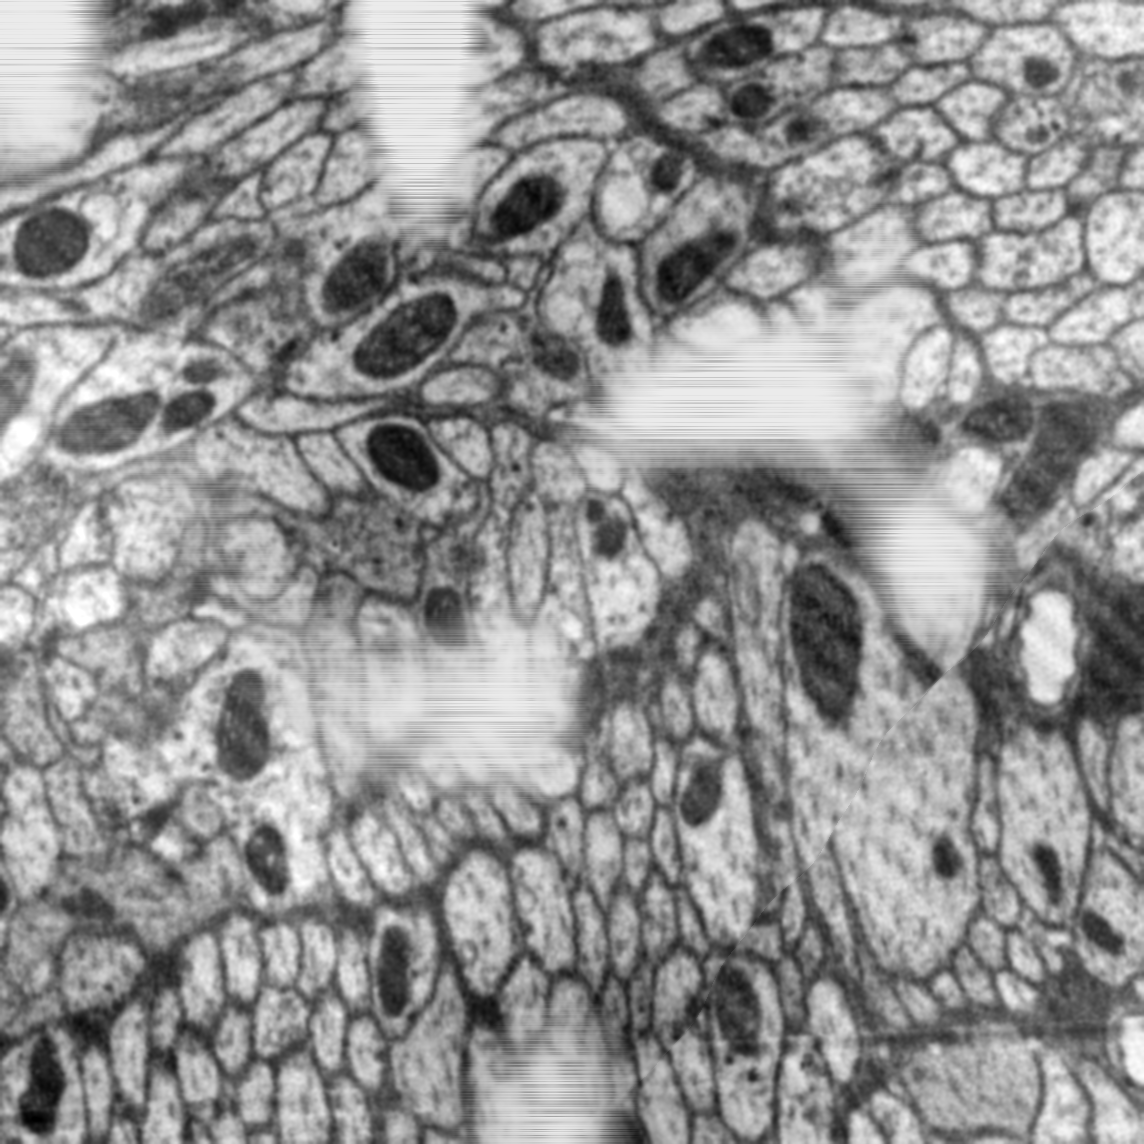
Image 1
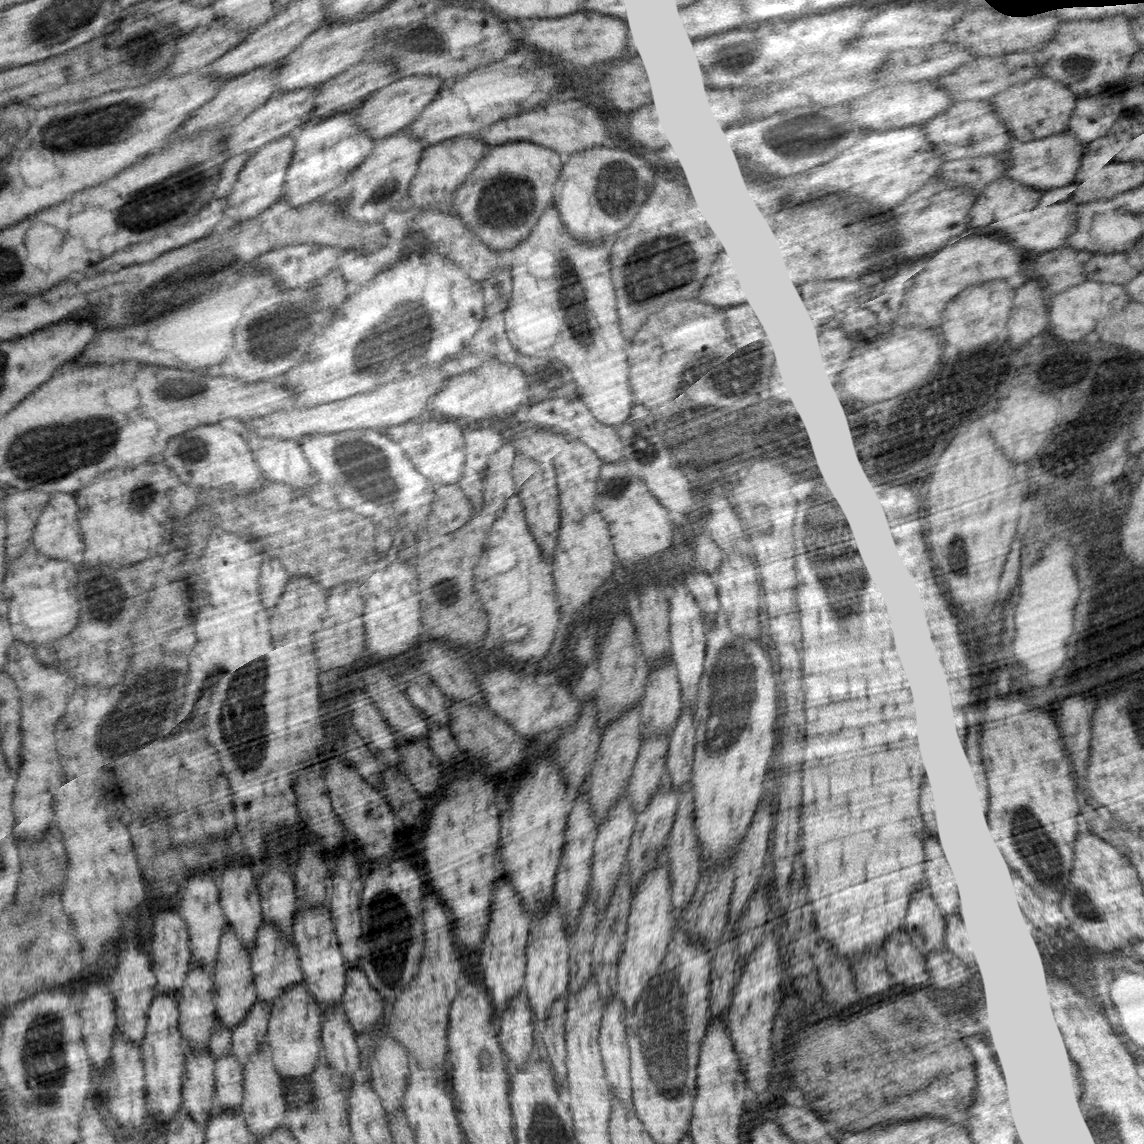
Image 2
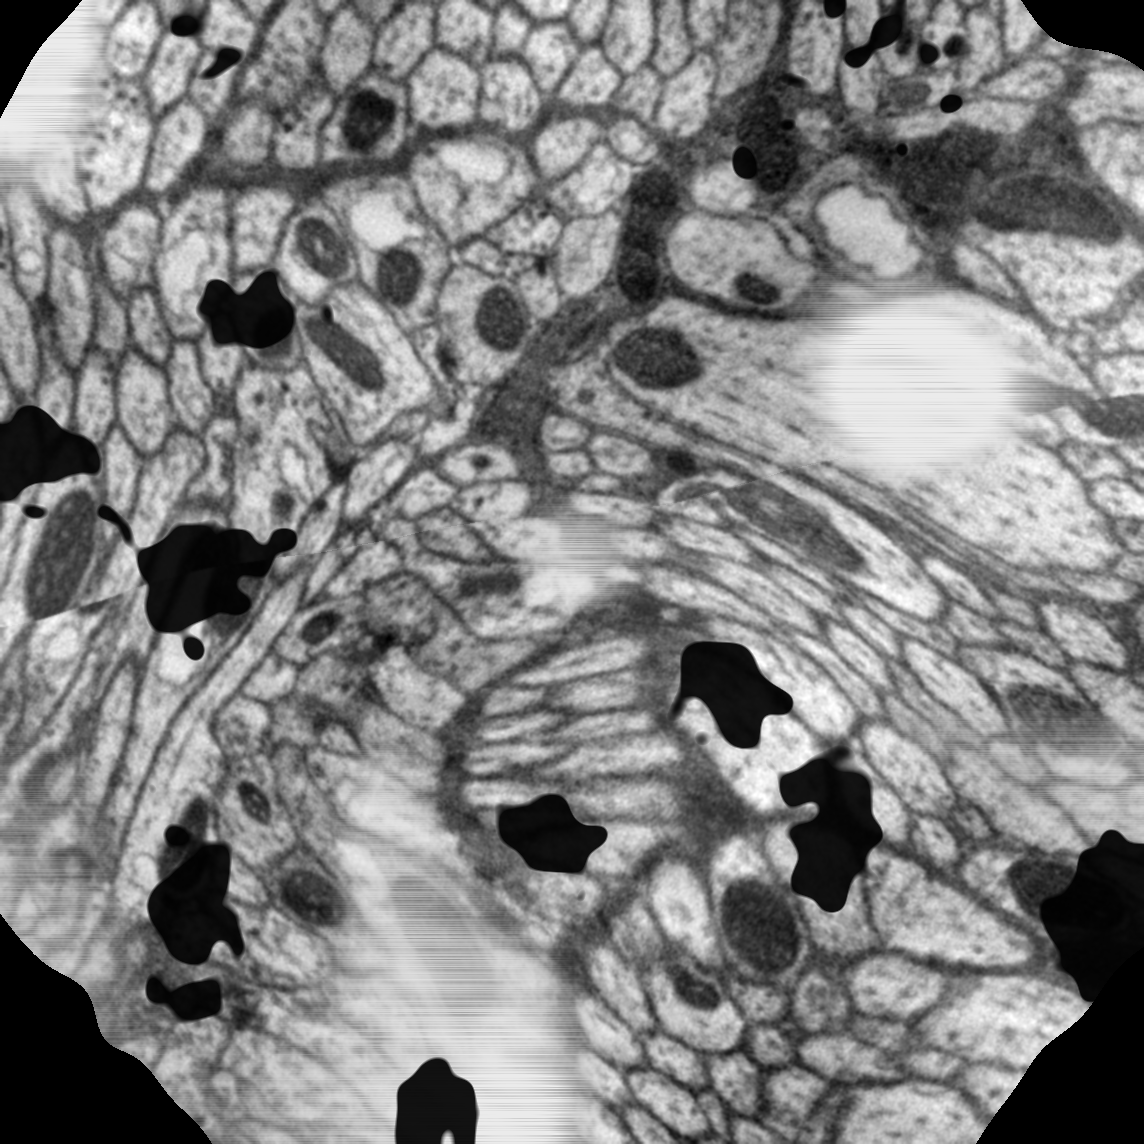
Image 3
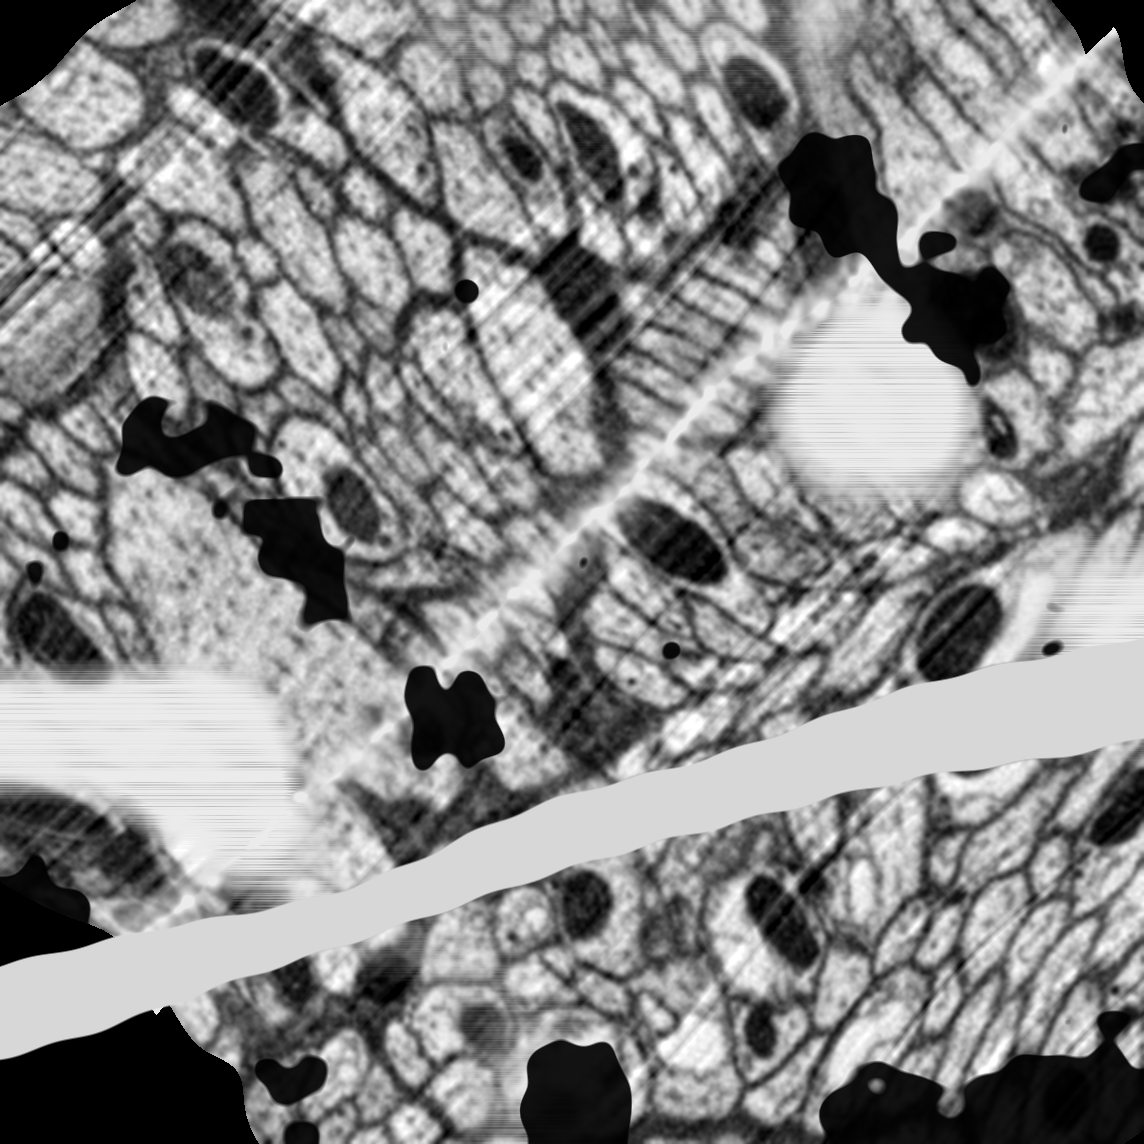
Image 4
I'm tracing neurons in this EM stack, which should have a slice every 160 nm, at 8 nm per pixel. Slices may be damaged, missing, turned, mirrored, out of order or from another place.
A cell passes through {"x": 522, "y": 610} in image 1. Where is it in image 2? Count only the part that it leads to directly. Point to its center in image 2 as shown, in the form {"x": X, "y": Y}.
{"x": 539, "y": 495}

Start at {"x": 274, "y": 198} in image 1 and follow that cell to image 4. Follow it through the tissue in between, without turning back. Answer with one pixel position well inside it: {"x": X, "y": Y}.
{"x": 1046, "y": 867}

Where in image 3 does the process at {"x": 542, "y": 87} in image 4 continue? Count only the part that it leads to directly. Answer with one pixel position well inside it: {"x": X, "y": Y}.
{"x": 769, "y": 1047}

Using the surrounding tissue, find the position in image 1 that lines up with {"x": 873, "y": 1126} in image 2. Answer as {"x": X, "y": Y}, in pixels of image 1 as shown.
{"x": 935, "y": 1107}

